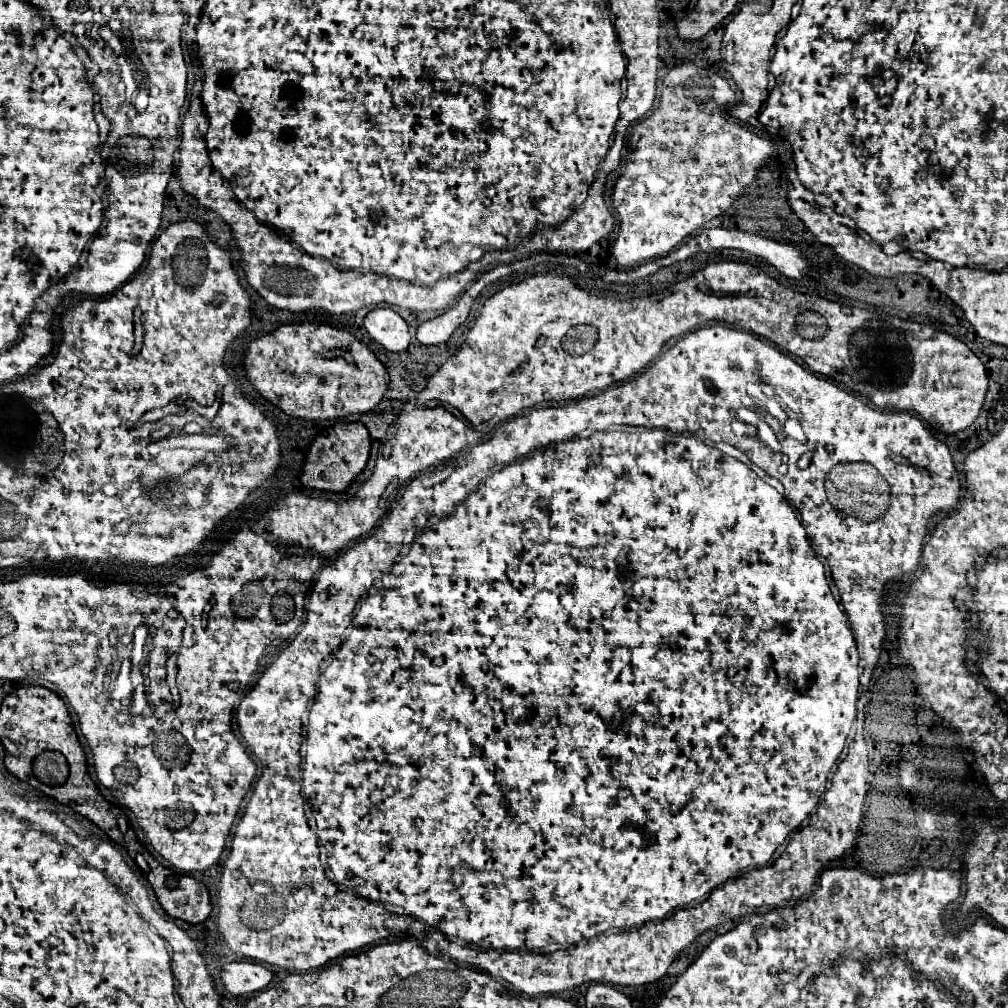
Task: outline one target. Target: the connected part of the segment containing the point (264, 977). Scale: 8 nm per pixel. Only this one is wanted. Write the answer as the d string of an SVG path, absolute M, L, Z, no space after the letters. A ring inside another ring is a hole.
M236 961L236 963L226 963L222 967L220 979L224 989L234 997L238 997L238 995L252 995L266 989L268 983L272 981L272 973L260 963Z

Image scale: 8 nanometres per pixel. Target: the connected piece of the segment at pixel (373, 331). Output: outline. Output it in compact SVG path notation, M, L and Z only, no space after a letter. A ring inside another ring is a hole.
M372 309L364 317L364 327L368 335L388 351L400 353L406 351L410 345L406 321L392 309Z

